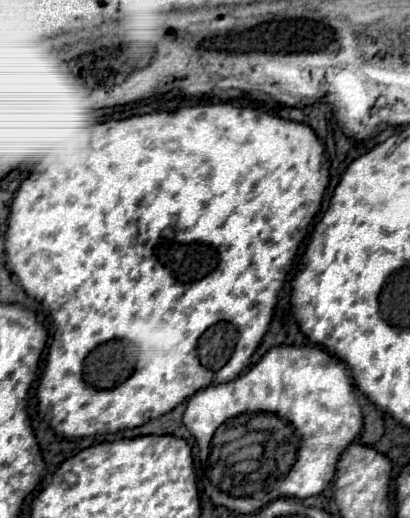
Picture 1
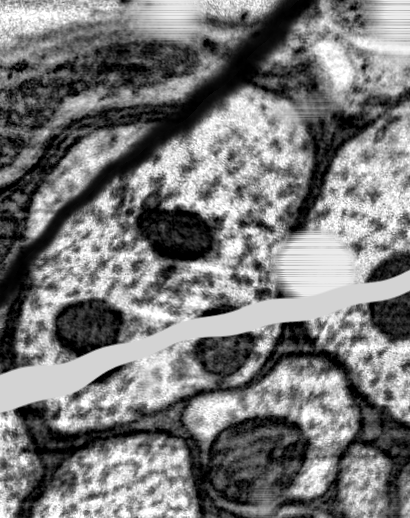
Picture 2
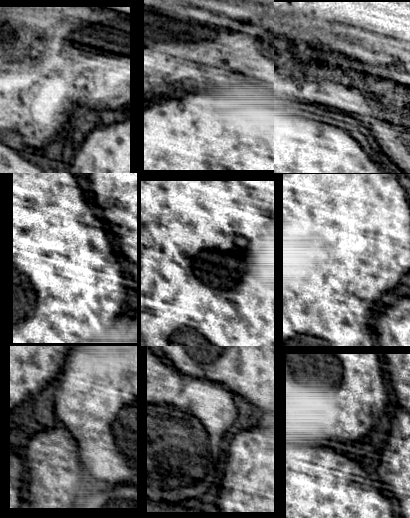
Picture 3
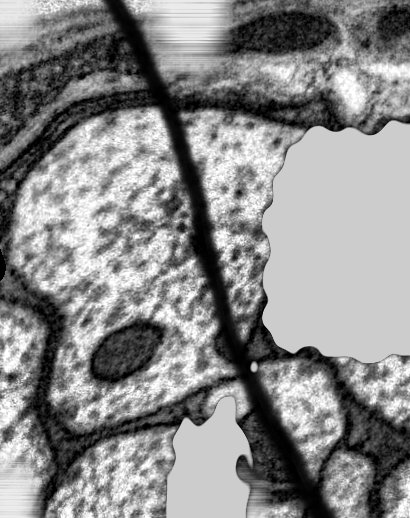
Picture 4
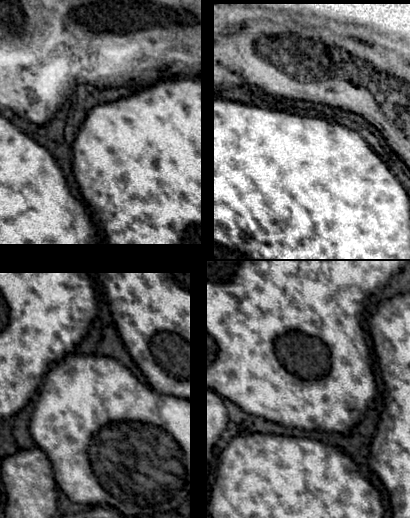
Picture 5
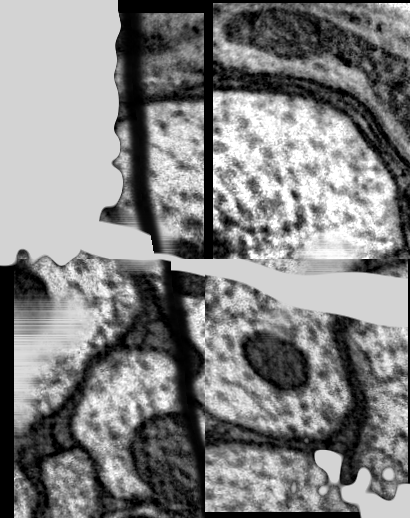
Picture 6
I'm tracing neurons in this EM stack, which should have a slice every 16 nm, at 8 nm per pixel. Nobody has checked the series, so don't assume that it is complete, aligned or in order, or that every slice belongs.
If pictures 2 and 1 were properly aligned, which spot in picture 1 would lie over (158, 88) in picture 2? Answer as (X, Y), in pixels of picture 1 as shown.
(125, 86)

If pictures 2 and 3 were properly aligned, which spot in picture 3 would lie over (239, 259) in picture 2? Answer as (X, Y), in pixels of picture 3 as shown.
(171, 283)

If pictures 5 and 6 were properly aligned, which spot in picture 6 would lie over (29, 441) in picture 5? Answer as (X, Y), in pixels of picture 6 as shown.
(69, 441)

